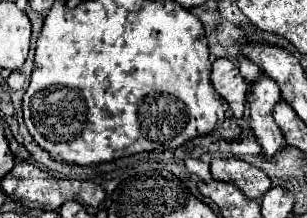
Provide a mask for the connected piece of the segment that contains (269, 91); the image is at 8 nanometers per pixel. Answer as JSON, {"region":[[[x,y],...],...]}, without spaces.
{"region":[[[262,75],[252,81],[250,95],[248,95],[250,125],[252,125],[252,131],[258,139],[258,143],[262,145],[262,151],[266,157],[272,157],[286,145],[284,135],[272,117],[274,105],[280,99],[282,99],[282,95],[280,95],[278,83],[274,79]]]}

